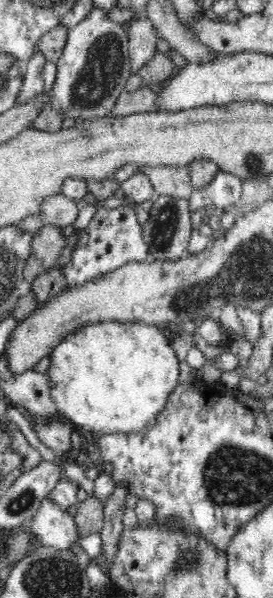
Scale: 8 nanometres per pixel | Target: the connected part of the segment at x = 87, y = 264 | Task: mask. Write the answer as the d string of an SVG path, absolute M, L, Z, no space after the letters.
M99 206L86 228L81 231L73 247L71 260L63 268L66 286L81 286L101 274L109 274L127 262L143 262L149 257L148 244L142 235L142 226L137 219L135 206L117 208Z

